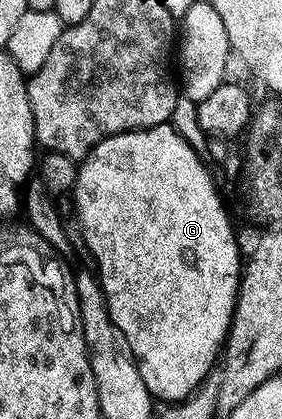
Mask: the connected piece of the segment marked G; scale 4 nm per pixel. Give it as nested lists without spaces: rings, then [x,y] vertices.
[[[173,125],[153,126],[147,130],[126,130],[106,138],[96,144],[93,150],[81,159],[78,168],[78,179],[74,185],[72,202],[78,205],[78,218],[82,221],[80,233],[86,242],[88,254],[94,257],[98,265],[96,277],[102,283],[102,291],[106,297],[106,311],[116,328],[124,336],[126,348],[134,358],[136,368],[140,372],[140,380],[148,388],[155,399],[163,398],[163,403],[180,402],[187,398],[199,384],[215,369],[226,344],[226,333],[230,330],[230,321],[234,318],[234,301],[238,298],[240,281],[240,258],[238,262],[238,242],[234,239],[234,230],[230,227],[230,218],[226,215],[226,206],[218,195],[218,186],[210,175],[211,167],[198,159],[198,154],[186,143],[182,134],[173,130]]]

